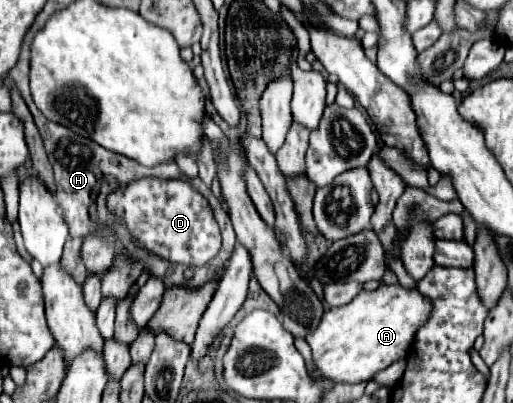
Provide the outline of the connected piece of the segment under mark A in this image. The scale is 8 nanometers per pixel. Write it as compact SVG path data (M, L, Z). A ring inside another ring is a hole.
M380 284L376 290L362 290L350 304L330 308L324 316L320 326L308 334L306 342L312 344L312 354L314 354L314 364L318 368L318 374L324 378L330 378L334 384L338 382L362 382L362 380L372 380L372 376L378 370L388 368L392 362L406 358L408 348L414 342L414 336L422 324L430 318L432 312L432 300L422 296L418 288L404 288L402 284Z

